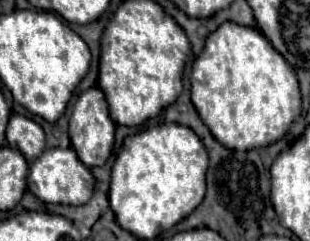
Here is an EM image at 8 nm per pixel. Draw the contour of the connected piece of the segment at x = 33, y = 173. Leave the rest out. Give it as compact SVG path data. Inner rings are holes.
M46 149L32 165L28 173L28 191L44 203L84 205L94 193L94 177L88 167L74 155L74 149Z

